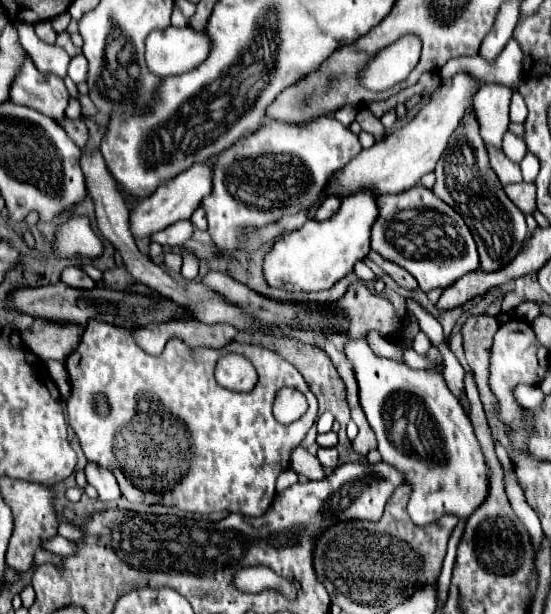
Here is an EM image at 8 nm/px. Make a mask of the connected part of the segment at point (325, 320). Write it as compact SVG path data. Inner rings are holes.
M208 272L202 280L204 284L208 284L210 288L214 288L216 292L220 292L222 296L226 296L228 300L232 300L234 304L238 304L242 310L246 310L248 314L252 314L254 318L262 320L264 324L272 326L274 330L274 336L286 336L286 338L294 338L294 340L300 340L300 342L310 342L318 348L322 348L330 358L332 362L336 364L340 376L344 378L346 382L346 388L348 388L348 404L350 404L350 410L352 410L352 420L358 424L360 432L358 436L352 440L352 448L358 456L366 456L370 450L376 448L376 436L360 408L360 402L358 402L358 388L356 388L356 380L354 380L354 374L352 374L352 368L344 356L344 344L352 338L364 338L368 330L380 330L382 336L386 338L392 338L396 336L398 328L400 328L400 322L394 314L394 308L388 300L368 292L368 288L356 280L352 282L352 286L348 288L346 296L338 302L326 302L326 304L316 304L316 302L294 302L294 304L282 304L282 302L274 302L274 300L268 300L256 292L252 292L248 286L232 280L230 276L222 274L222 272Z

